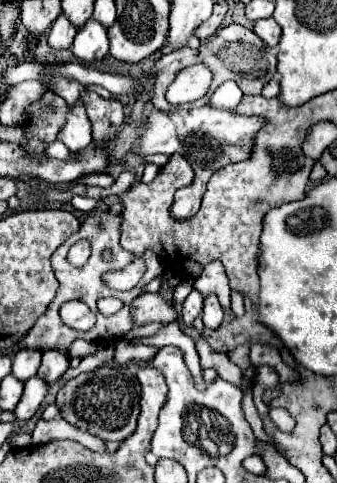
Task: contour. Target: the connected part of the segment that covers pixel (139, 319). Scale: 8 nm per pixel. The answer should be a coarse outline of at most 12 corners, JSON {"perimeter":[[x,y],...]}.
{"perimeter":[[161,293],[131,303],[131,323],[167,325],[177,317]]}

